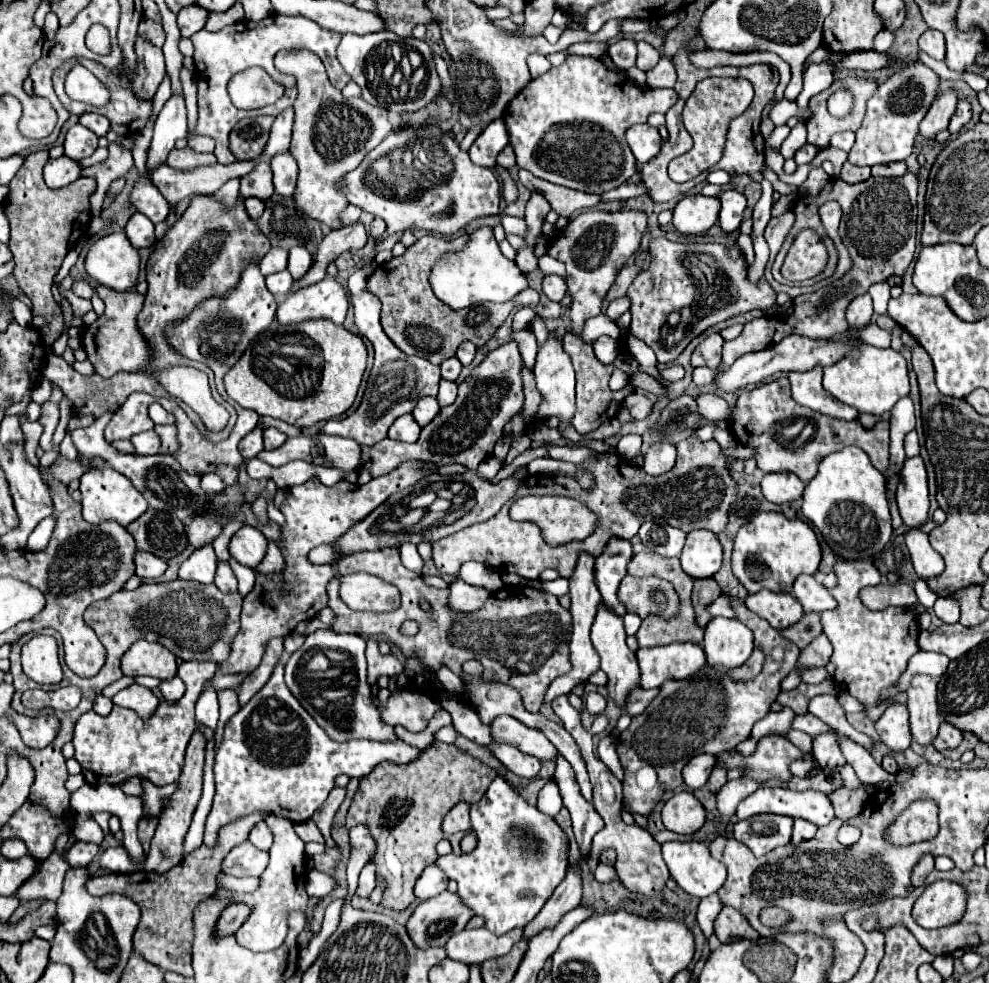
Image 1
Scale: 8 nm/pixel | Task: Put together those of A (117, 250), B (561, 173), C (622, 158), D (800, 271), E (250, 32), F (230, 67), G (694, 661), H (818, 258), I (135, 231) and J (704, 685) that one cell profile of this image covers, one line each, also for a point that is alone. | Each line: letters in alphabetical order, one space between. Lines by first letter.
A
B C
D H
E F
G
I
J

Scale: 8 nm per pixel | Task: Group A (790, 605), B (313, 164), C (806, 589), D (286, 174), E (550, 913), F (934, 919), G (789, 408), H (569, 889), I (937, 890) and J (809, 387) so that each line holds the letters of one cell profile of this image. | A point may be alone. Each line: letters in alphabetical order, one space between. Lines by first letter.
A
B
C
D
E H
F I
G
J

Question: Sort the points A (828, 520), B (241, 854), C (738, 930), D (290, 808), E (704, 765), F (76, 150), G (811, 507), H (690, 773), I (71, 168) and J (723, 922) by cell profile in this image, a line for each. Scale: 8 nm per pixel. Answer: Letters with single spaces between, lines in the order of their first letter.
A G
B
C J
D
E H
F
I

